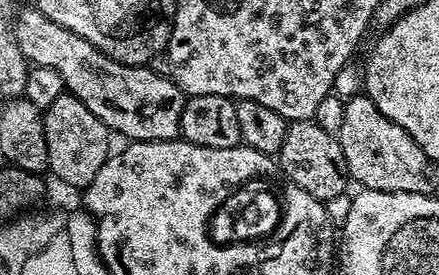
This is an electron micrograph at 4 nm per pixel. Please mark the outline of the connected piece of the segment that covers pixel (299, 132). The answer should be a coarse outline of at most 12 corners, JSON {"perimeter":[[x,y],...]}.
{"perimeter":[[318,120],[292,121],[277,165],[331,203],[349,186],[345,151]]}

